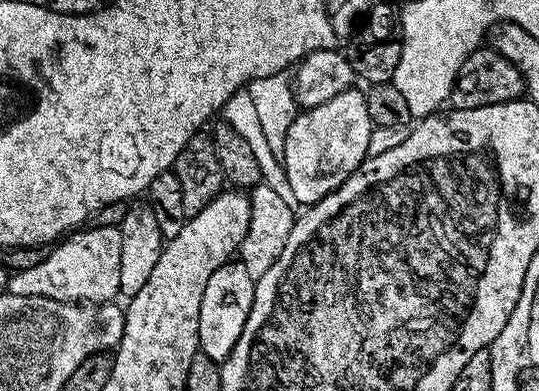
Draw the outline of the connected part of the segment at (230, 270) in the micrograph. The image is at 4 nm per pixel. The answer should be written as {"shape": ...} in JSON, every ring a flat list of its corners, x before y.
{"shape":[[229,262,218,266,214,274,210,274,210,282,206,282,206,294,202,294,200,321,198,322,199,351,210,359,223,362,234,350,238,338,242,334,242,326,246,326,246,318,250,314,250,306,254,302,256,280,246,271,246,266,239,262]]}

